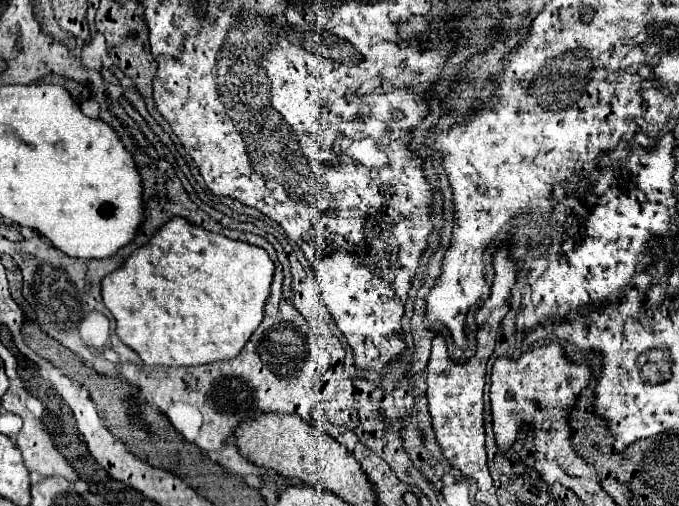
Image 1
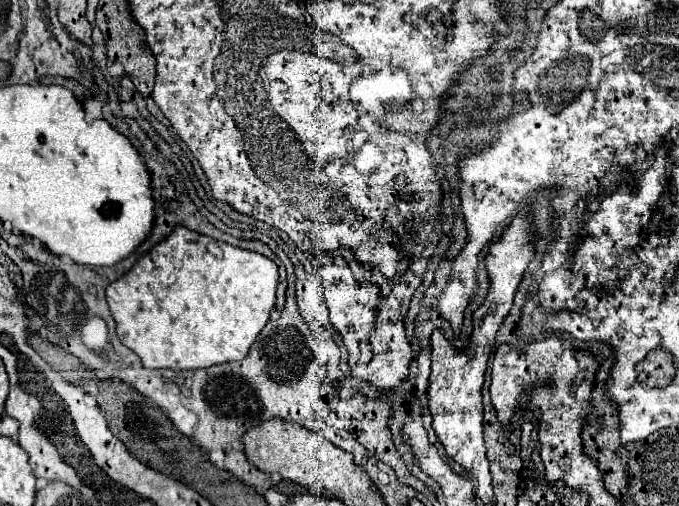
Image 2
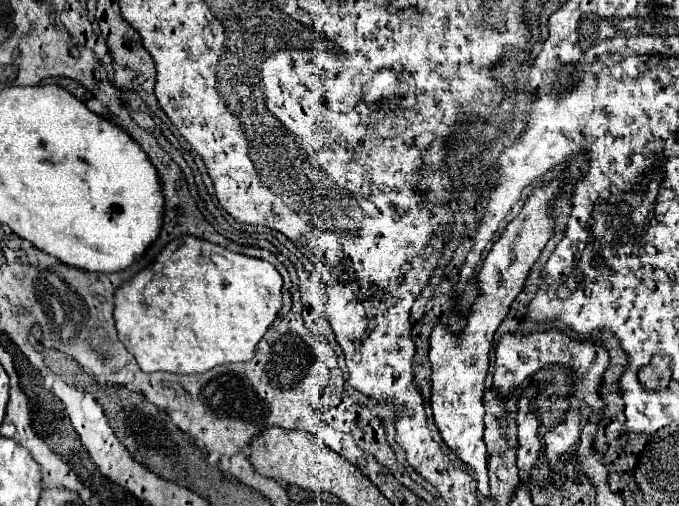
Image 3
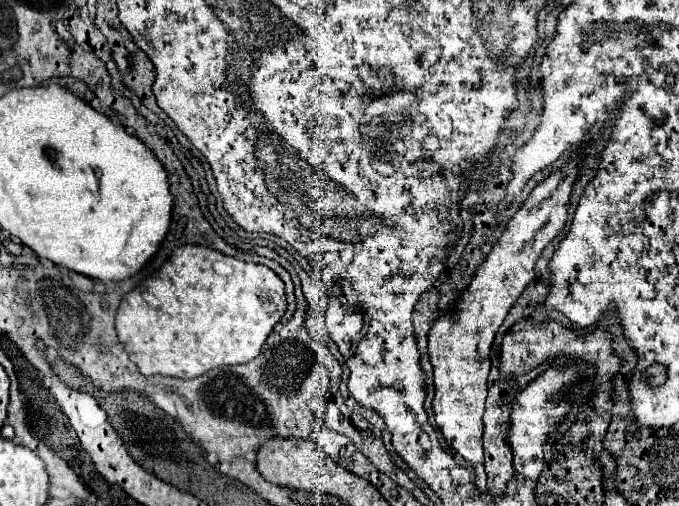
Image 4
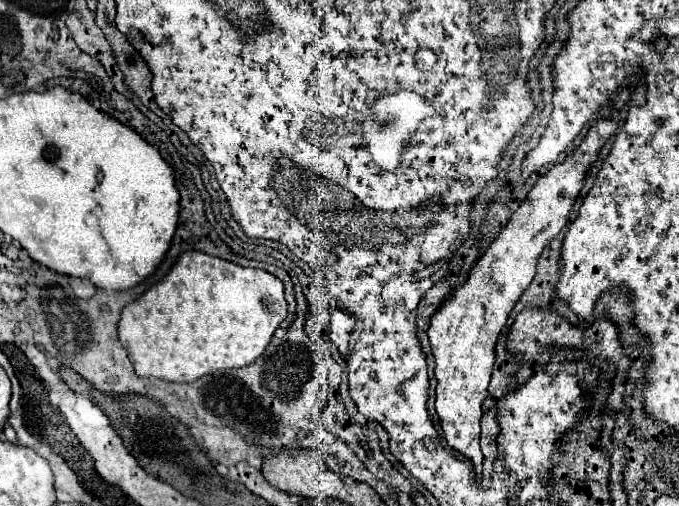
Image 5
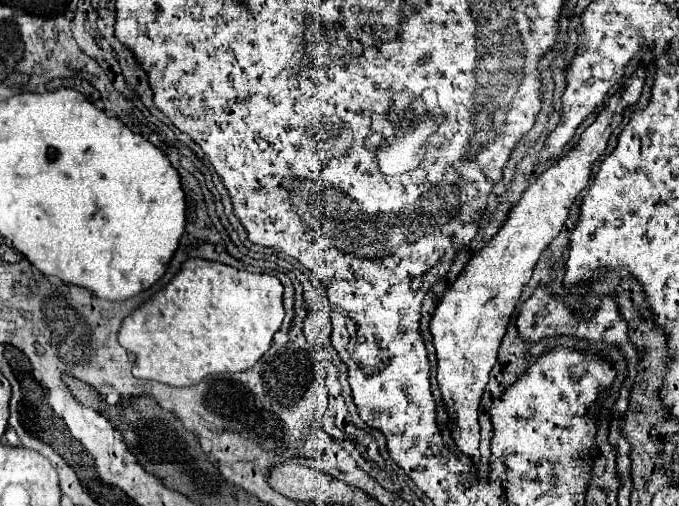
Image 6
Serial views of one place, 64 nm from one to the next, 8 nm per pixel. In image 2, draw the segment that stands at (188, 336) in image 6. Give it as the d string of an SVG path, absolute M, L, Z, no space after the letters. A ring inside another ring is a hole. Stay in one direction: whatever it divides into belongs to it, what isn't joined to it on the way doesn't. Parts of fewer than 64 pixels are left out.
M178 226L164 242L160 242L146 256L142 256L136 262L136 266L124 278L112 282L108 286L106 296L108 296L110 312L112 312L114 320L116 320L116 334L118 334L118 338L122 340L122 344L126 344L126 348L130 348L136 356L140 356L144 368L152 368L152 370L158 370L158 368L198 370L198 368L210 368L210 366L232 362L232 360L244 360L244 356L248 356L250 346L258 338L260 330L268 324L270 312L276 306L276 286L278 286L278 266L270 258L266 258L262 254L256 254L256 252L250 252L250 250L234 248L234 246L230 246L226 242L216 242L216 240L212 240L208 236L200 236L198 232L192 232L192 230L186 230L186 228Z

